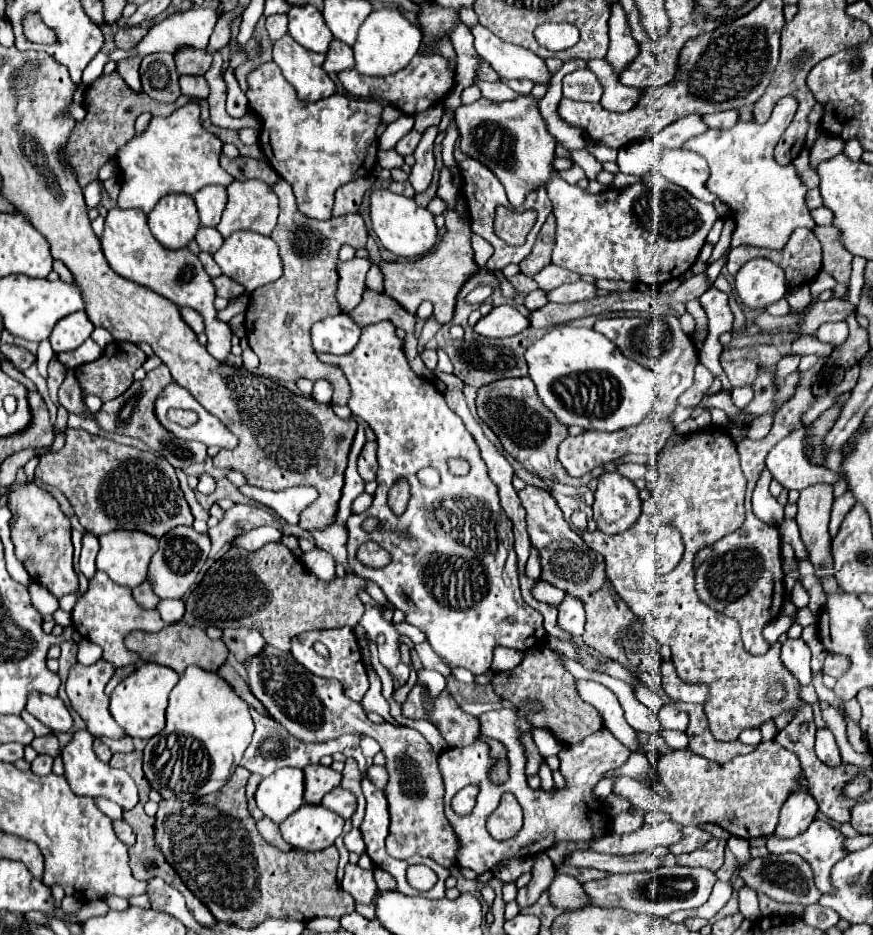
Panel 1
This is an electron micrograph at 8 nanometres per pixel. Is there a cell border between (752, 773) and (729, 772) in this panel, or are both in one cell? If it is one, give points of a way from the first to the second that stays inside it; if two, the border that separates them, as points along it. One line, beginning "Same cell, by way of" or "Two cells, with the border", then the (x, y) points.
Same cell, by way of (737, 768)

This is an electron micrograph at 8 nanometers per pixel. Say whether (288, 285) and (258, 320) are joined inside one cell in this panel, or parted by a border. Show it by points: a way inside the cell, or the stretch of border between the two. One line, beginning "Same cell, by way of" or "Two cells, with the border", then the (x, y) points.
Same cell, by way of (278, 306)

